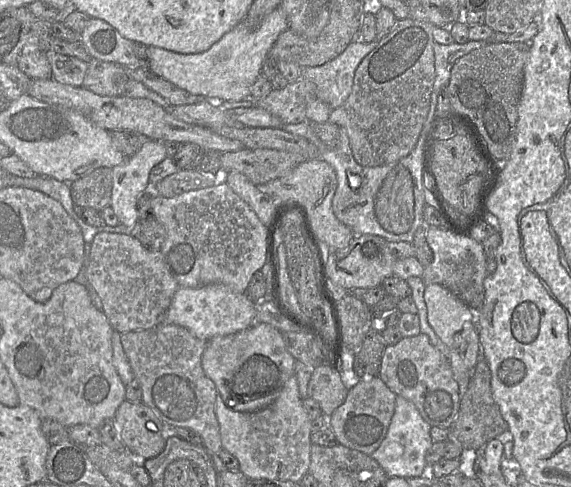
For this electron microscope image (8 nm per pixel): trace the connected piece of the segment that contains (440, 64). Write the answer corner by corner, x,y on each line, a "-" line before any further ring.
469,40
464,44
456,42
452,44
440,44
434,42
435,81
433,92
438,96
448,86
451,70
459,58
487,44
489,44
487,40

